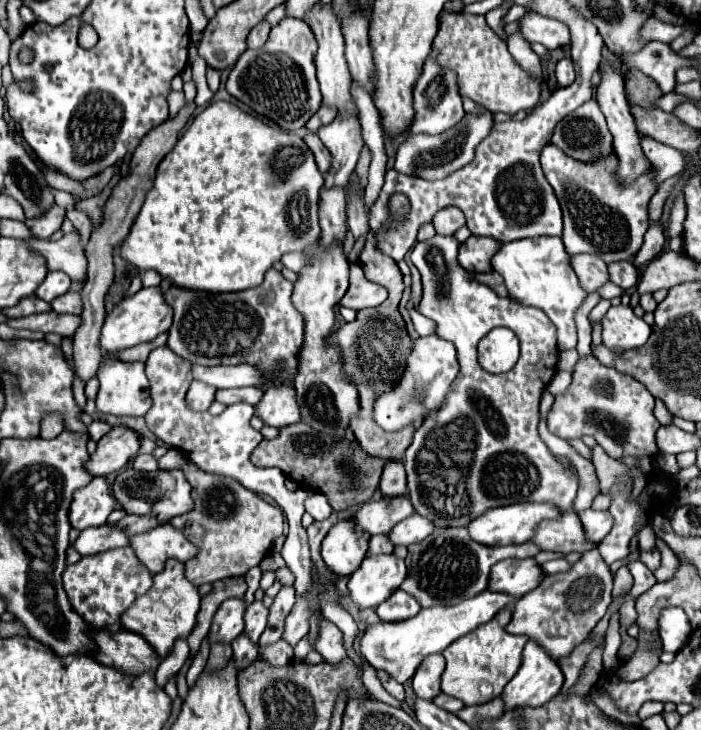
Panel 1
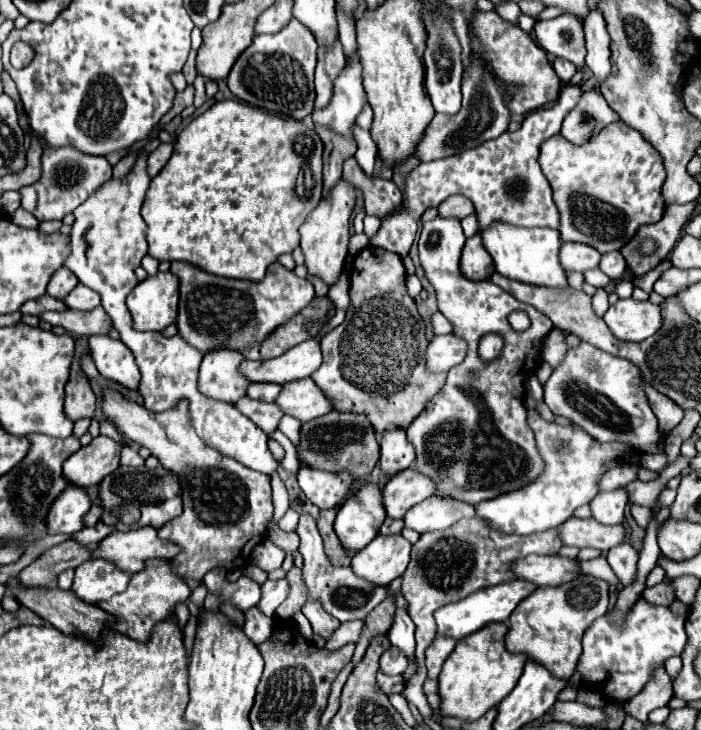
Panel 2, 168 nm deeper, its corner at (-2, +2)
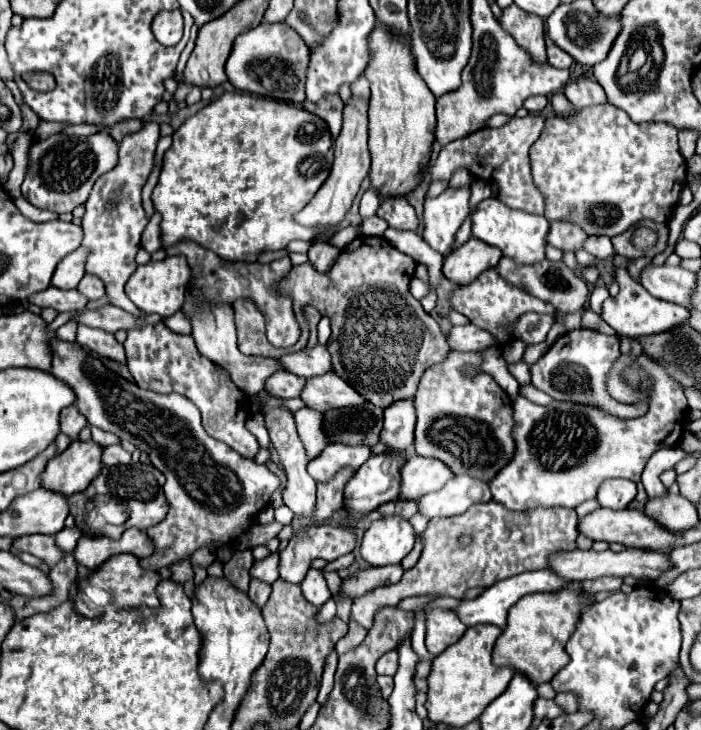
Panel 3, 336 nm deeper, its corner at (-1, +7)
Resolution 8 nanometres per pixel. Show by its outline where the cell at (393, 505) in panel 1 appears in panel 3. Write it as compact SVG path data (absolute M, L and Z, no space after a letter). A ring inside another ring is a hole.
M409 456L407 464L403 466L403 486L401 496L403 500L417 500L429 492L435 492L447 484L455 474L447 464L435 458L421 458L421 456Z

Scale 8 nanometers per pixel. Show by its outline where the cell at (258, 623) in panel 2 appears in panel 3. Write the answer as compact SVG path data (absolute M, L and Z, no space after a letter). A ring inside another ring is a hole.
M251 580L249 596L257 606L265 606L265 602L269 600L269 594L271 594L271 584L263 584L261 580Z

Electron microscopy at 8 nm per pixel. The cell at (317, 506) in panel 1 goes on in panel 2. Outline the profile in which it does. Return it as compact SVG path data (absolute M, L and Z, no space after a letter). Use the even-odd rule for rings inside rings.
M302 467L298 471L298 483L304 495L318 507L318 509L332 509L336 507L348 493L352 477L348 473L326 473L310 467Z

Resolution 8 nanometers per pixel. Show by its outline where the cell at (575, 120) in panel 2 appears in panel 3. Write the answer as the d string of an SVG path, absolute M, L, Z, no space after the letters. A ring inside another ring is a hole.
M579 78L575 82L569 82L565 86L565 96L569 98L569 102L575 106L575 112L579 112L585 106L593 106L593 104L605 104L605 92L599 86L599 82L589 80L589 78Z

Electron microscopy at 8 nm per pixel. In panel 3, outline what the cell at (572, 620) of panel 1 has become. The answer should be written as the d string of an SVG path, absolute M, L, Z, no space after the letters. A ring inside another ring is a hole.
M571 584L569 588L551 592L551 594L525 596L509 612L507 628L501 632L493 648L493 664L513 668L515 672L531 678L535 686L549 682L555 676L555 672L567 666L569 656L565 652L565 644L575 630L579 612L587 604L589 604L589 598L585 598L579 592L577 584Z

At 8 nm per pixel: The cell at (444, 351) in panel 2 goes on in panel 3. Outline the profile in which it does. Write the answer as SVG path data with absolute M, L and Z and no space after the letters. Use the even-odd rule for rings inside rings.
M467 324L467 326L453 326L451 332L447 334L447 342L451 350L481 352L485 348L495 346L495 336L491 336L491 332L475 324Z

